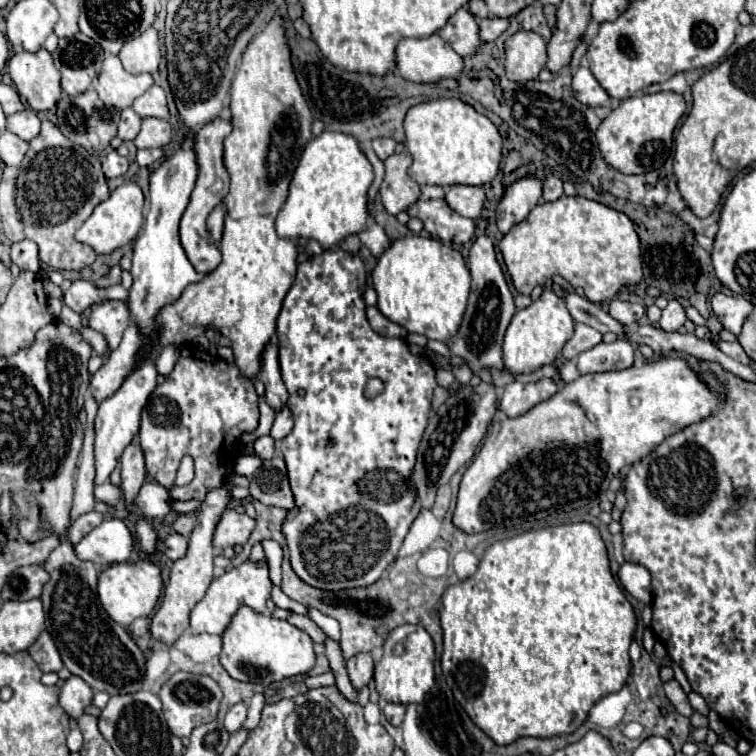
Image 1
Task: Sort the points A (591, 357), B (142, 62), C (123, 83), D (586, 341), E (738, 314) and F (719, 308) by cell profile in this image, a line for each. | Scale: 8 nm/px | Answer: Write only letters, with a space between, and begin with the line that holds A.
A
B
C
D
E F

